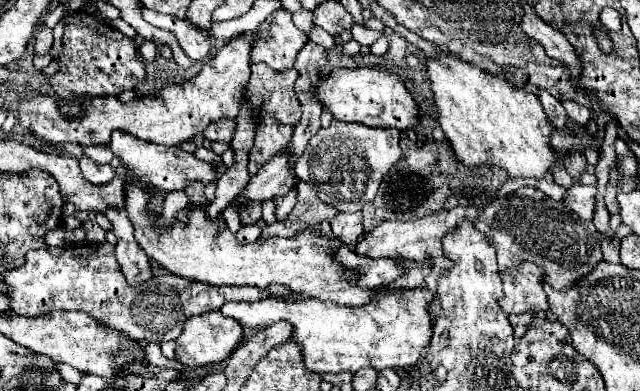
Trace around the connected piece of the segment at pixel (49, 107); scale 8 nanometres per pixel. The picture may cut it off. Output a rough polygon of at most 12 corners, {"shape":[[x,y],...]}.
{"shape":[[256,32],[196,76],[122,104],[94,98],[64,120],[48,96],[20,124],[50,144],[108,144],[112,130],[178,146],[236,118]]}

